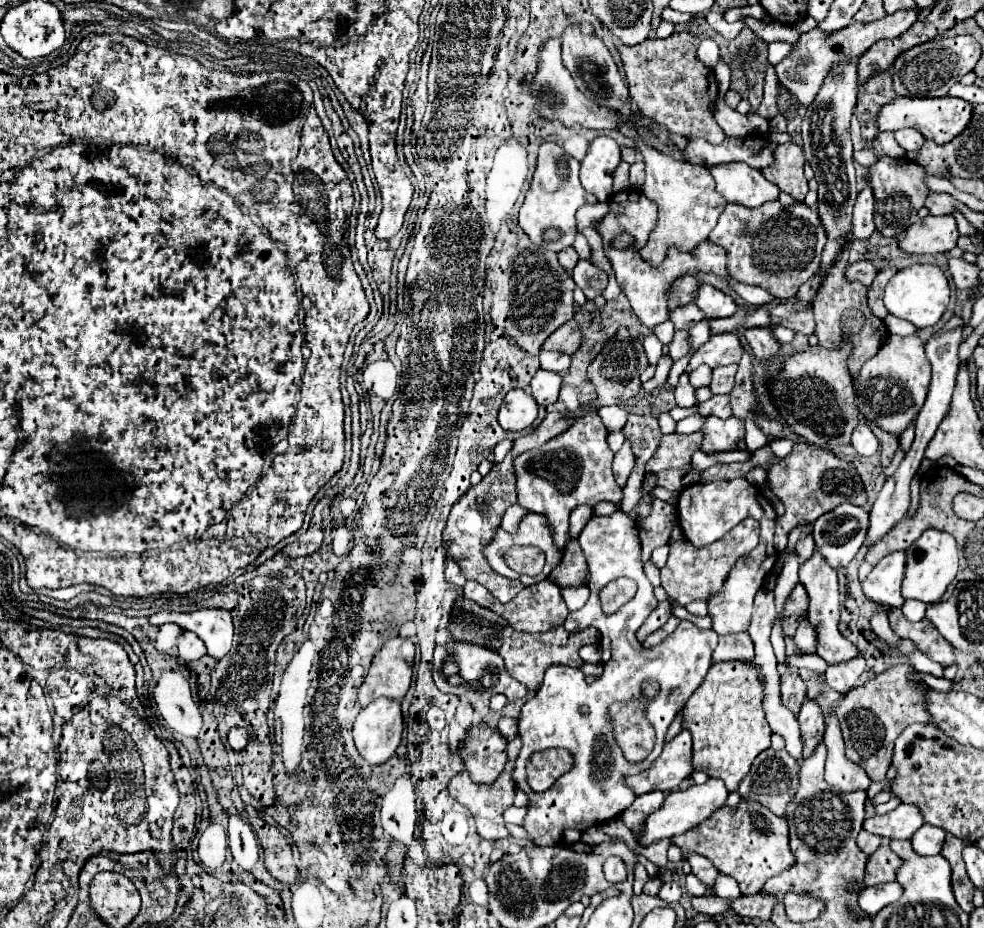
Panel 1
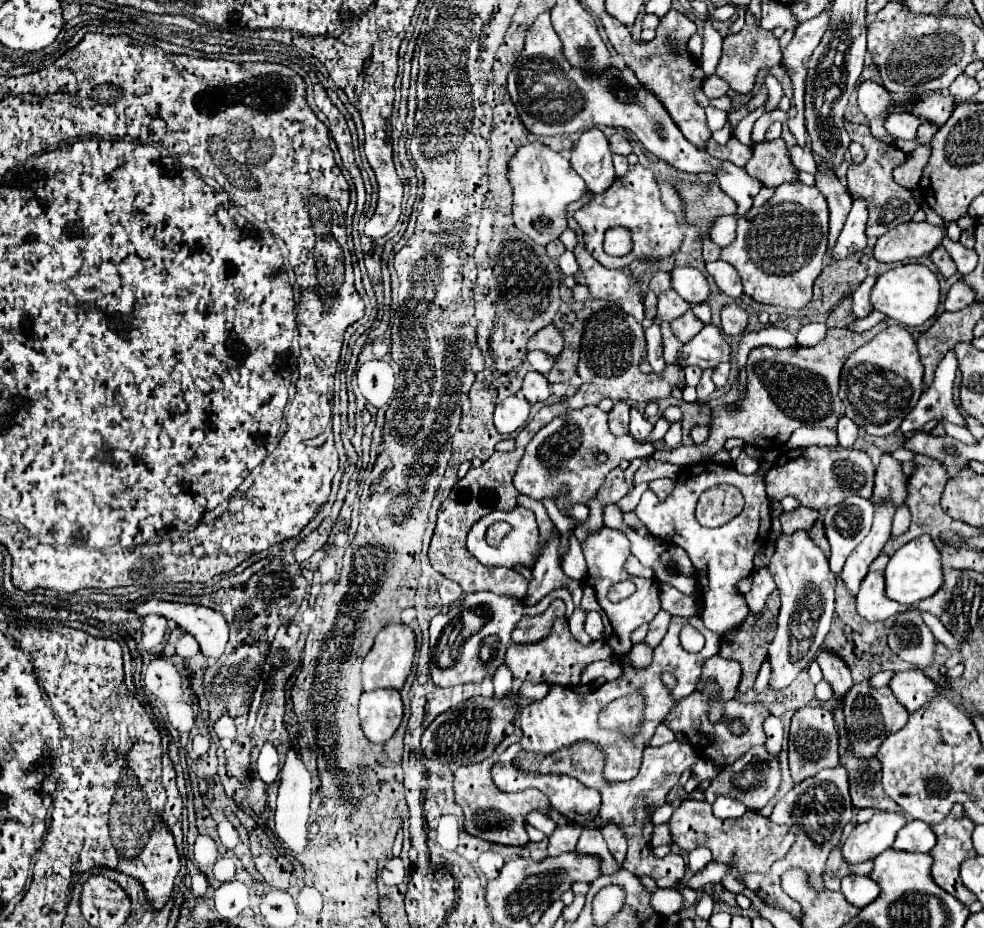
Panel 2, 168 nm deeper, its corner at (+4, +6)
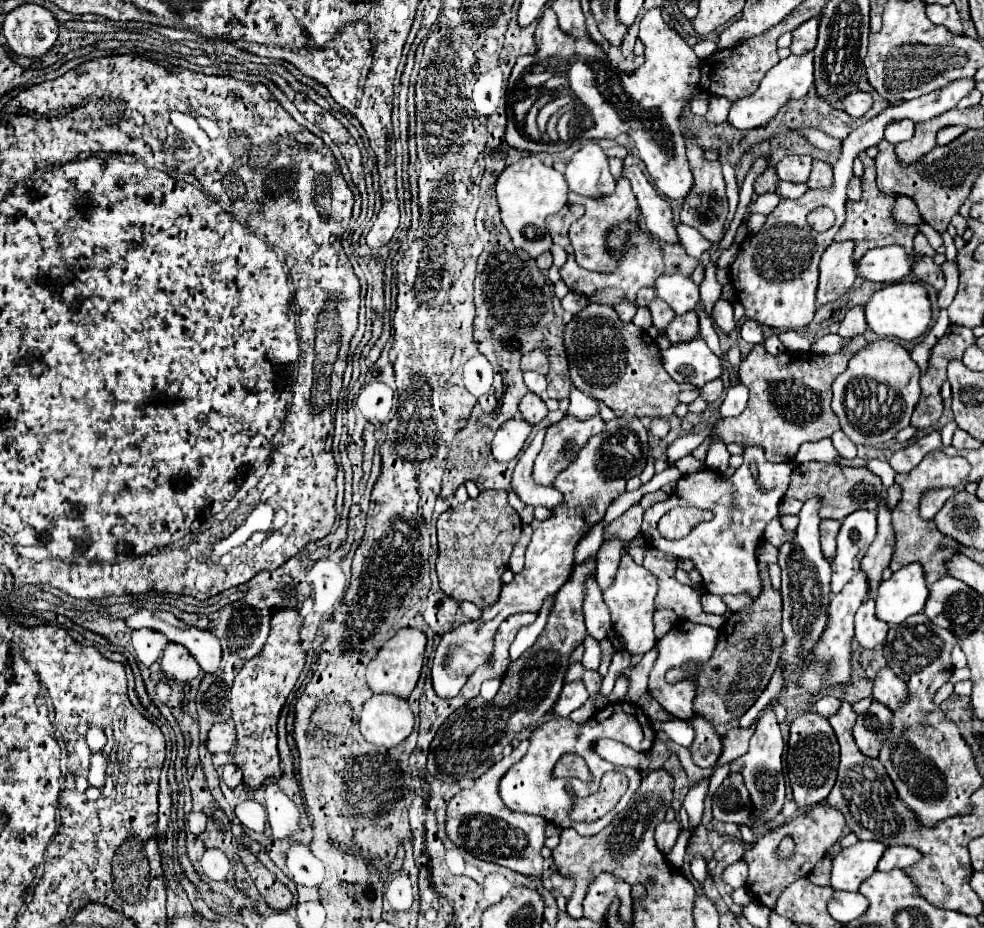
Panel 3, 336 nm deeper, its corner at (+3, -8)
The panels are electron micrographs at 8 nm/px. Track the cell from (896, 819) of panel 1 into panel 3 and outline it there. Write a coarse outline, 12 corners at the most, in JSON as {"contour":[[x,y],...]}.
{"contour":[[862,840],[832,862],[834,890],[854,892],[876,872],[886,844]]}

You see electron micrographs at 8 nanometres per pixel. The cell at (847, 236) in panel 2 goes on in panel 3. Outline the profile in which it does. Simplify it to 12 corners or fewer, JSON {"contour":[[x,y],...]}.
{"contour":[[854,240],[822,254],[818,304],[838,300],[854,284]]}

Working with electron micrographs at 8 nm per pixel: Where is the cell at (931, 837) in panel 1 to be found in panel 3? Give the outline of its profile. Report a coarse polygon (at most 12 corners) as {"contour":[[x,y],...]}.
{"contour":[[892,846],[878,870],[908,868],[922,860],[916,848]]}

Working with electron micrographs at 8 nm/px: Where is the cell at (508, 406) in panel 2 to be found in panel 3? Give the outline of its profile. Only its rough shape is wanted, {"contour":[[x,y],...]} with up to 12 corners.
{"contour":[[506,420],[492,440],[498,462],[516,458],[532,424]]}

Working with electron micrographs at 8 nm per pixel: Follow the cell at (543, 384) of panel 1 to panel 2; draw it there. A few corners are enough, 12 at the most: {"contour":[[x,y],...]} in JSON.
{"contour":[[527,372],[523,396],[535,404],[551,396],[551,384],[539,372]]}

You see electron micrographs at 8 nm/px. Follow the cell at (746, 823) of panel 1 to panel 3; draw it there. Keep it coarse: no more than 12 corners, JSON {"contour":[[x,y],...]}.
{"contour":[[792,836],[780,842],[776,848],[778,860],[786,862],[794,854]]}

